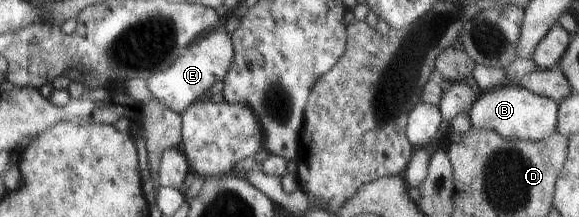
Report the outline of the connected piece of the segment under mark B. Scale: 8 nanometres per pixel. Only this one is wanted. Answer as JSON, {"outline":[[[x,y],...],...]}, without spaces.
{"outline":[[[515,82],[505,83],[486,92],[481,92],[468,113],[472,127],[495,131],[503,139],[541,141],[557,130],[558,102],[538,96]]]}

